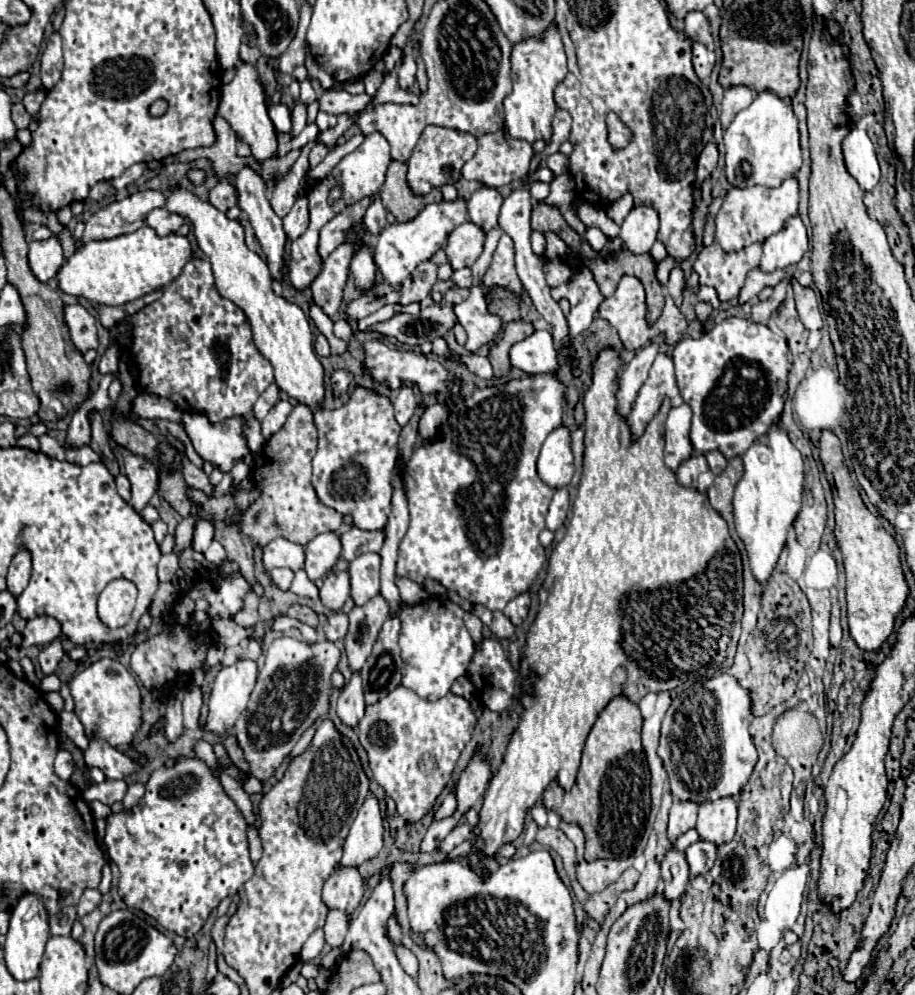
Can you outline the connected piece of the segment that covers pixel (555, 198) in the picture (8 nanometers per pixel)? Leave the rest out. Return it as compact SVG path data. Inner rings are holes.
M568 172L556 176L556 180L550 186L552 186L552 192L550 192L548 200L544 200L544 202L556 204L558 208L568 206L572 202L572 198L574 198L574 184L572 184L572 178L570 178Z

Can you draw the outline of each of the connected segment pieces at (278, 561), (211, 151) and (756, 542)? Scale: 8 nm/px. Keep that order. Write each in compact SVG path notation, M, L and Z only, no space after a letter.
M276 538L262 548L262 562L266 570L272 570L276 566L286 566L296 572L304 566L304 546L288 542L284 538Z
M216 116L214 128L216 128L216 142L212 146L182 150L178 154L178 162L186 162L186 160L194 160L194 158L208 158L212 162L212 170L218 178L234 176L242 166L250 166L252 160L238 158L235 153L238 138L228 122L220 116Z
M774 422L766 434L756 438L740 458L744 474L734 492L734 524L738 536L746 544L754 578L764 584L788 540L788 530L802 504L804 460L780 422Z

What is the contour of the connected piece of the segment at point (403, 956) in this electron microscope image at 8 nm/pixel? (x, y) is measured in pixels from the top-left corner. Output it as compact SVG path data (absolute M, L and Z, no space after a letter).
M404 946L396 948L396 956L398 956L404 972L408 976L412 976L412 978L418 978L418 960L416 960L416 956L410 950L406 950Z

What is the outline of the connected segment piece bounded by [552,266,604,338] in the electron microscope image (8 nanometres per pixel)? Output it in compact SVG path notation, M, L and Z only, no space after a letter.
M586 266L572 272L570 282L554 288L552 298L570 300L570 308L572 308L570 316L568 316L568 336L570 338L578 336L580 332L584 332L590 326L600 300L604 300L604 296L600 294L600 290L594 282L592 272Z

